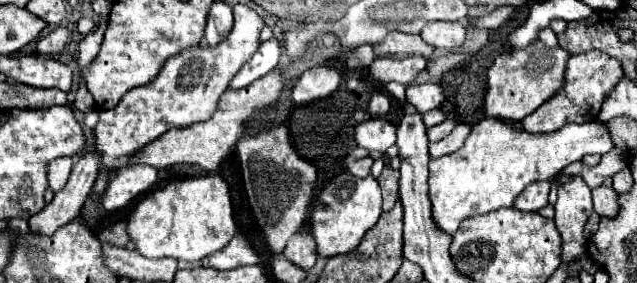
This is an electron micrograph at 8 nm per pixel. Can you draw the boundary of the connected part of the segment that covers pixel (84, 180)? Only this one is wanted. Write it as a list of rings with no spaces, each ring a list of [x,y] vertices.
[[[91,147],[79,157],[77,165],[73,165],[65,189],[57,191],[53,201],[29,219],[29,227],[41,235],[53,235],[59,227],[73,221],[79,215],[87,195],[91,193],[99,169],[101,155],[97,155],[97,149]]]

